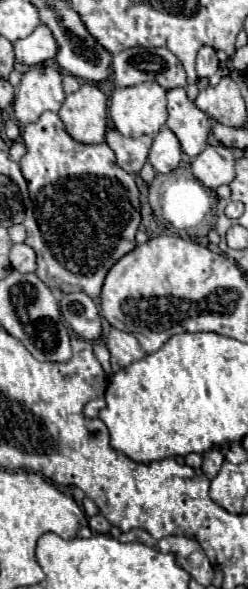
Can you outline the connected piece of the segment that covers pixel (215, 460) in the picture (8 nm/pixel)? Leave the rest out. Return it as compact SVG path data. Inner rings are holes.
M211 449L211 451L207 451L207 453L203 455L203 465L201 465L201 469L203 469L203 473L205 473L209 479L213 479L213 477L219 473L223 461L225 461L223 453L217 451L217 449Z

